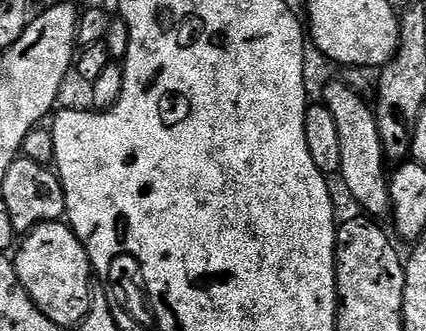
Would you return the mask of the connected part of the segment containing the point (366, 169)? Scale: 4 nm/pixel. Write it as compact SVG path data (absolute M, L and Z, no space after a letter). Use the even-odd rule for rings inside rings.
M335 79L323 87L321 103L332 113L337 125L337 136L341 145L338 178L343 178L343 187L351 194L351 199L360 207L360 212L371 217L387 215L391 210L391 184L389 167L385 162L385 148L381 133L377 129L375 113L370 102L367 103L347 83Z

